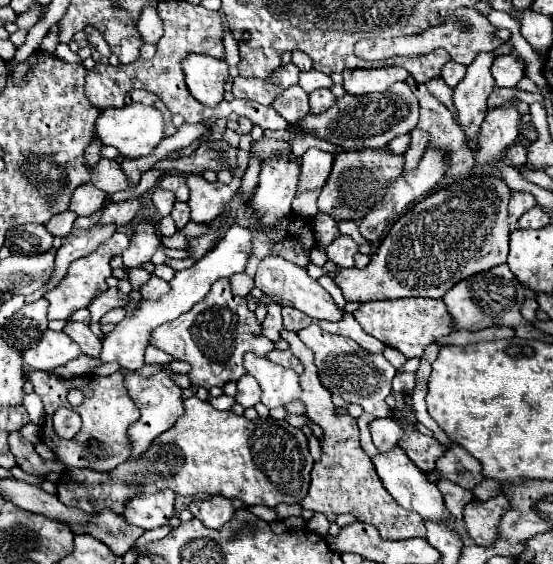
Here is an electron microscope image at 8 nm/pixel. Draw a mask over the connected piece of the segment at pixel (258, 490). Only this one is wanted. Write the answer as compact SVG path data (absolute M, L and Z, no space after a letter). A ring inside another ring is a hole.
M198 397L184 399L184 415L170 427L166 433L162 433L150 449L134 463L118 465L108 475L92 471L92 469L68 469L62 473L58 481L58 499L64 505L80 507L82 511L96 513L102 511L102 507L110 507L116 513L122 513L126 499L132 495L150 495L162 489L172 489L180 495L224 495L224 497L236 497L246 505L268 505L276 507L278 503L298 503L306 497L308 485L310 485L310 471L312 471L312 457L308 451L306 437L300 429L292 427L286 421L276 421L272 417L258 417L256 421L246 419L244 415L236 415L234 411L218 411L208 401L200 401Z

